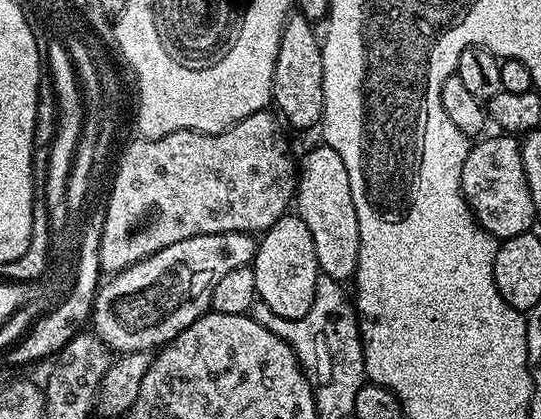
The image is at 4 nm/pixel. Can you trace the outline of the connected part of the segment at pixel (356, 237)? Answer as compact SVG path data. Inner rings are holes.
M326 144L307 151L297 164L295 212L305 221L313 237L313 248L324 277L338 282L352 279L360 252L360 228L349 189L349 174L345 162Z

